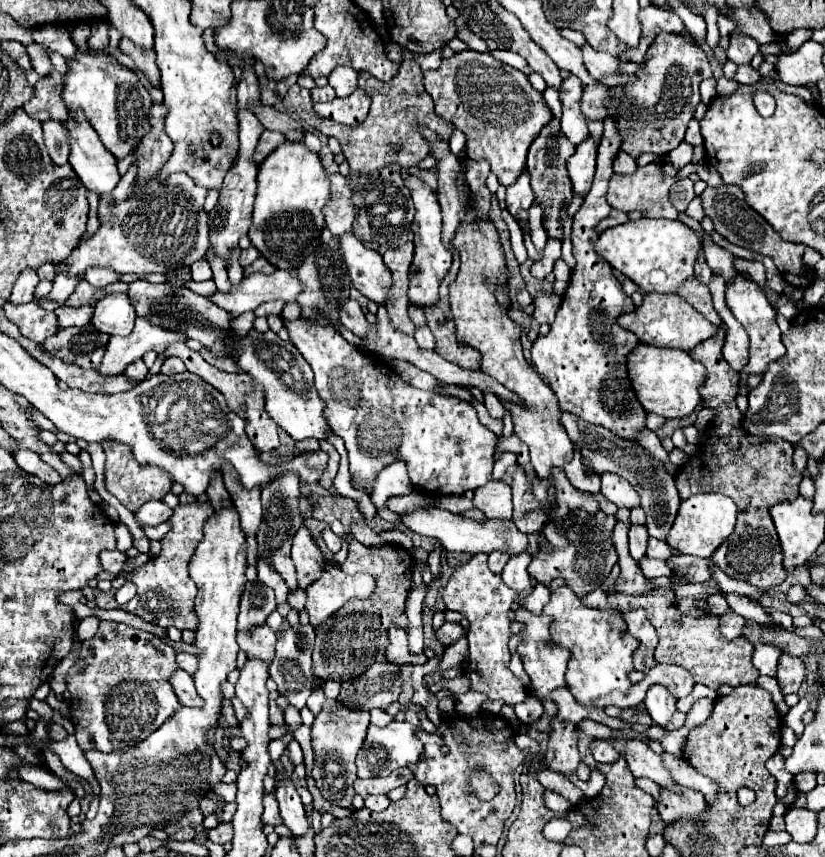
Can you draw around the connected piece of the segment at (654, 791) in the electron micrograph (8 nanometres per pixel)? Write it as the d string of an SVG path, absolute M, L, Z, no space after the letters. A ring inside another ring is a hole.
M636 778L635 784L637 787L646 791L648 794L652 795L656 801L660 798L660 787L648 778Z

